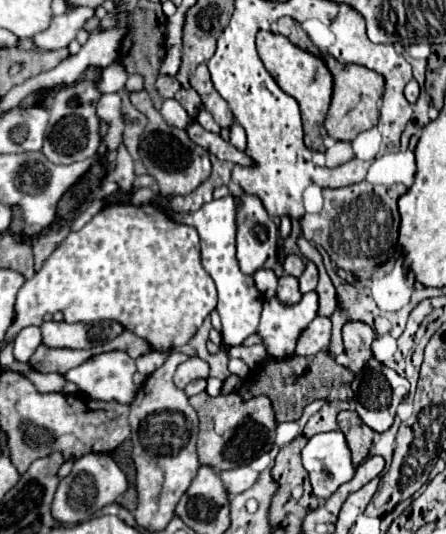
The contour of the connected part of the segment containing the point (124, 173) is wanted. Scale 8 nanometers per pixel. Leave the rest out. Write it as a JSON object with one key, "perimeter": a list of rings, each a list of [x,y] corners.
{"perimeter":[[[120,146],[118,148],[118,164],[116,164],[116,170],[112,172],[112,180],[118,184],[120,192],[130,192],[134,178],[136,176],[134,176],[132,158],[130,158],[128,150],[124,146]]]}

